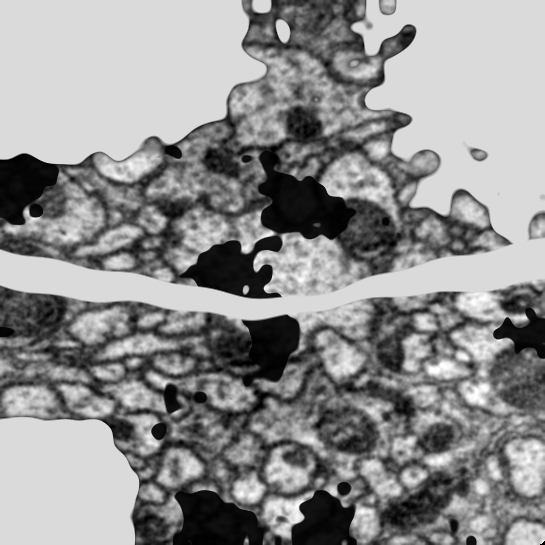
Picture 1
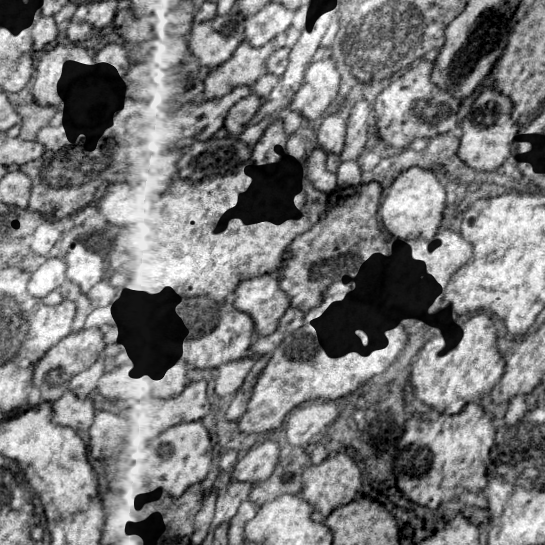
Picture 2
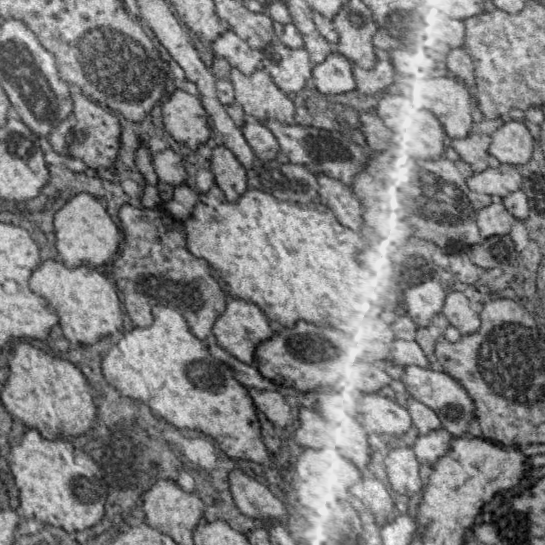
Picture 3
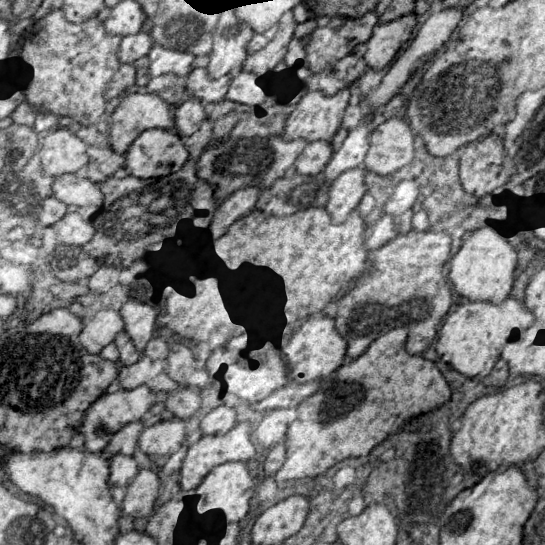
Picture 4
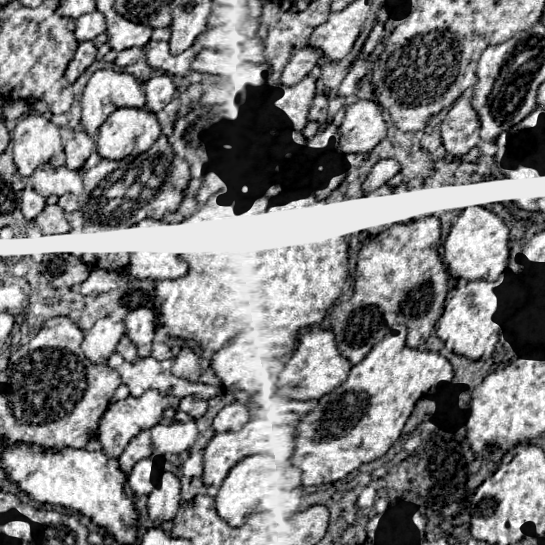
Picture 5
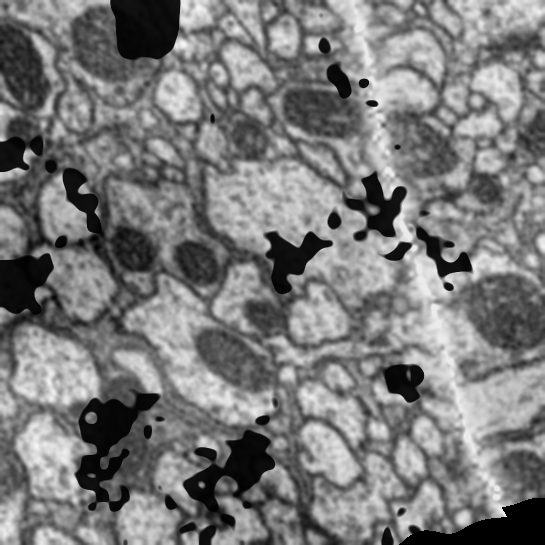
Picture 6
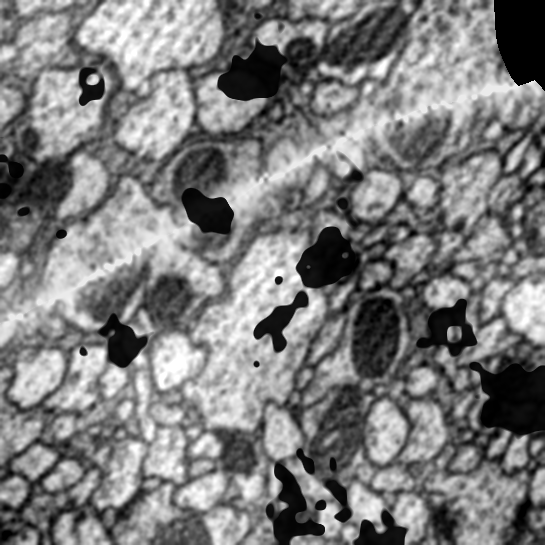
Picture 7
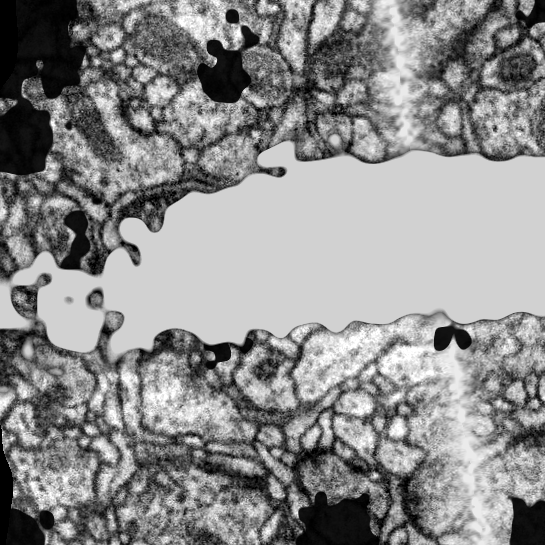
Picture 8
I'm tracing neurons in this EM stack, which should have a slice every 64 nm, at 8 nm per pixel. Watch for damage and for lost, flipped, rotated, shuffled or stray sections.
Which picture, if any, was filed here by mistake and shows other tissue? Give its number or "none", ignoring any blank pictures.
8

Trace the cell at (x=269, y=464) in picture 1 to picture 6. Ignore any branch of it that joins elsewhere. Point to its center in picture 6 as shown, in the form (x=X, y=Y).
(x=402, y=91)

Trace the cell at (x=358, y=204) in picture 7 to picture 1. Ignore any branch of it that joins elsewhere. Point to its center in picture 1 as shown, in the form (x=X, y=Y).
(x=96, y=327)

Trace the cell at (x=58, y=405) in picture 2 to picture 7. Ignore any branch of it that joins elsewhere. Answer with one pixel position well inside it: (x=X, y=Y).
(x=65, y=473)

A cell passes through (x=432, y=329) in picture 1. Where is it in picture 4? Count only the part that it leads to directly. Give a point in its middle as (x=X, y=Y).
(x=157, y=349)

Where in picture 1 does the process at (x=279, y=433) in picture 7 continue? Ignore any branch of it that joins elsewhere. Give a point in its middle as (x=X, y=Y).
(x=343, y=360)

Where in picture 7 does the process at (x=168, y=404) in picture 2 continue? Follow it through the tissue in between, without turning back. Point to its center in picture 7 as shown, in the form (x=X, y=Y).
(x=77, y=393)

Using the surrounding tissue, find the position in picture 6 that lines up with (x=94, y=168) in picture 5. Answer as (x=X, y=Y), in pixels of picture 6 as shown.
(x=438, y=118)

